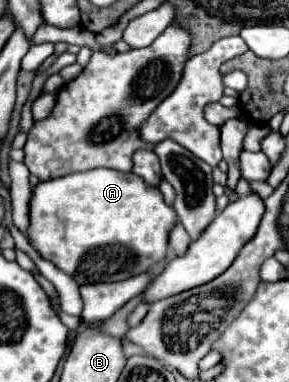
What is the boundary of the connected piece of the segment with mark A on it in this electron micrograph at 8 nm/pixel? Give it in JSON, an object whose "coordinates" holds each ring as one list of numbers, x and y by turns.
{"coordinates":[[95,168,39,182,33,188,33,196,29,202,29,226,25,230,25,236,29,238,31,246,39,252,41,258,53,262,59,270,63,270,65,274,75,278,79,286,83,286,103,280,125,280,149,270,155,262,163,260,167,252,167,236,175,220,175,210,163,202,161,192,157,188,145,186,145,182,137,174]]}

